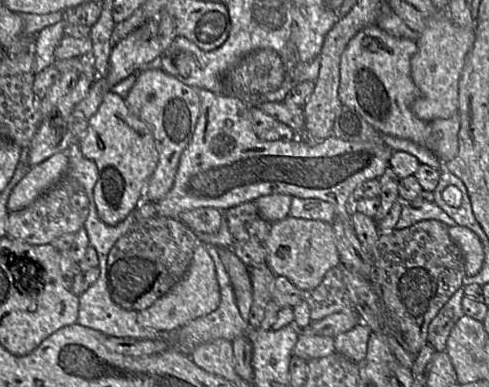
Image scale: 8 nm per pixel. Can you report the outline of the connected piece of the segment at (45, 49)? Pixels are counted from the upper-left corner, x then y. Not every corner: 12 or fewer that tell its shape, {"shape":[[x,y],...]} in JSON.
{"shape":[[61,21],[35,35],[34,74],[52,65],[64,36]]}

